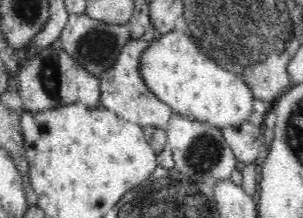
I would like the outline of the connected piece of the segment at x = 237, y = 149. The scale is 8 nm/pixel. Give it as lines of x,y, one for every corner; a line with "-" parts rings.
246,121
221,130
237,161
248,165
261,160
264,151
262,127
256,127

